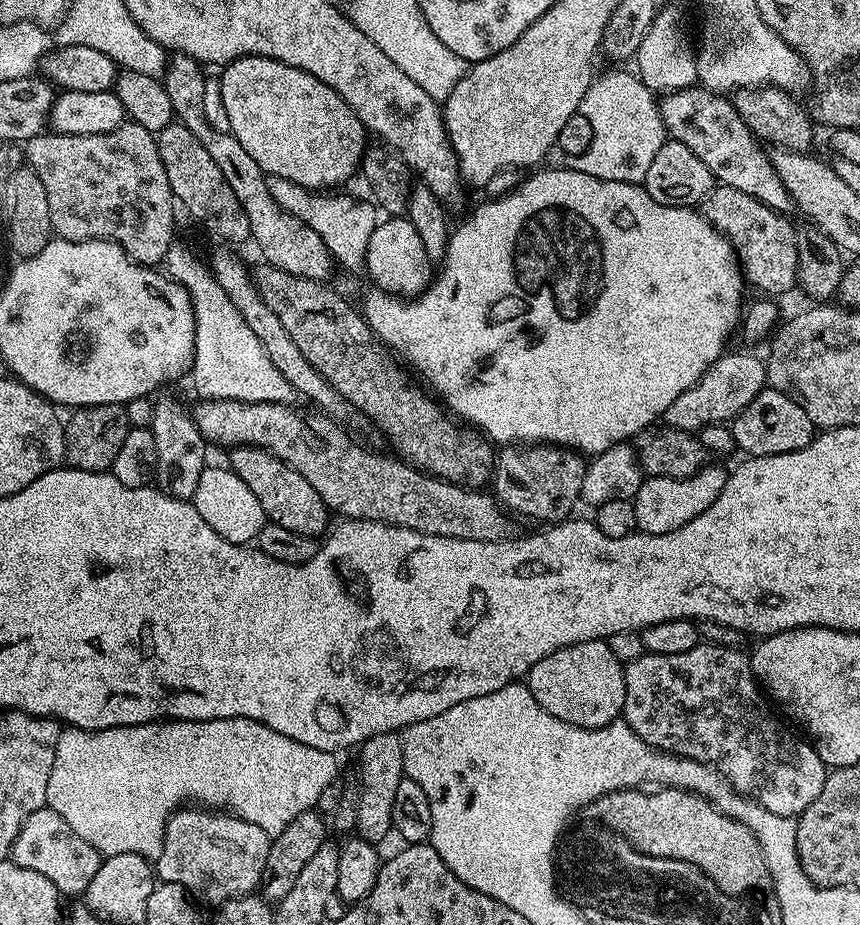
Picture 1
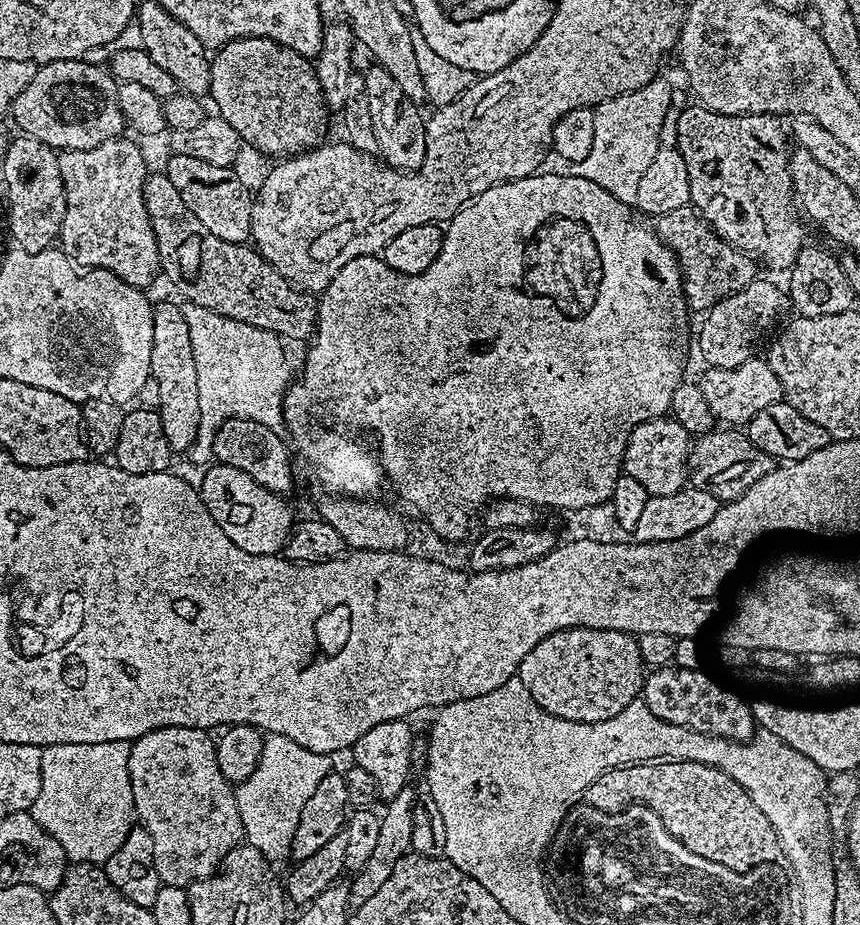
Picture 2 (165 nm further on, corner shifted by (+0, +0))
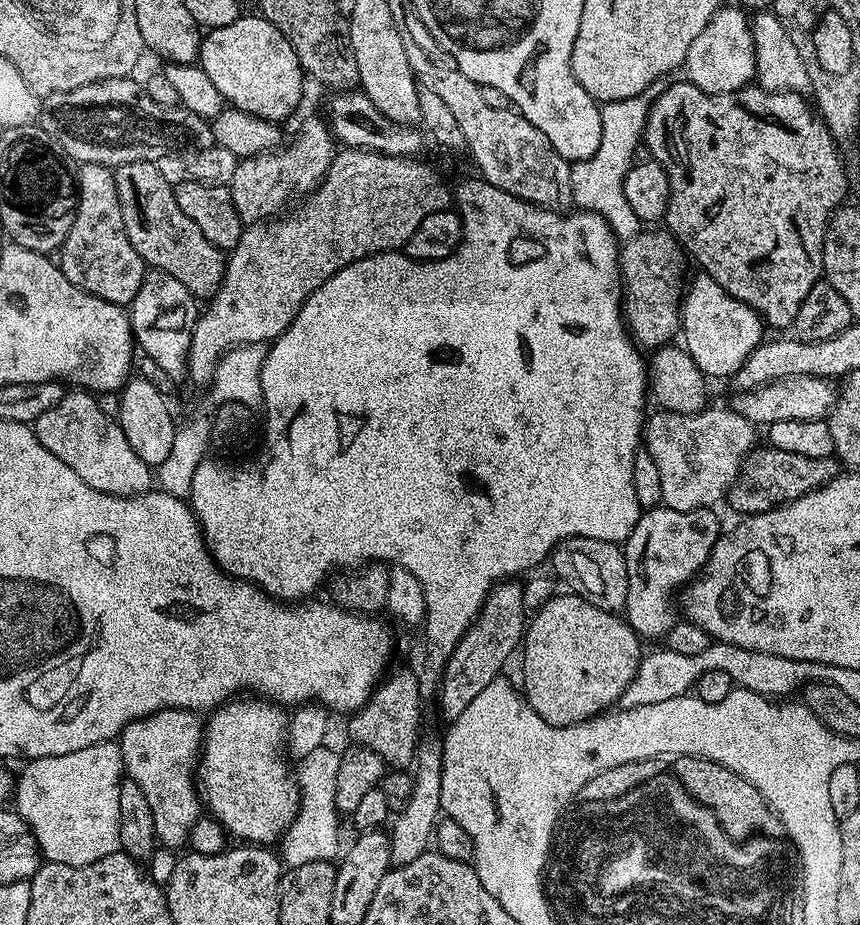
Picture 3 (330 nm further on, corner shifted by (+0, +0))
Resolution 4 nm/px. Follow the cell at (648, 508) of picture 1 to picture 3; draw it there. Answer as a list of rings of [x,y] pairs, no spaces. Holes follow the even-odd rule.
[[[650,508],[641,511],[634,530],[623,541],[626,574],[629,575],[626,619],[641,641],[663,641],[669,630],[676,625],[678,604],[672,601],[672,591],[695,580],[708,561],[716,539],[722,534],[720,520],[714,513],[712,508]]]

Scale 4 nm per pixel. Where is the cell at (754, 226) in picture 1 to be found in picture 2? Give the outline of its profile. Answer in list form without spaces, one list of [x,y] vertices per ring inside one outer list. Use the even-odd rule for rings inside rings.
[[[691,206],[662,214],[655,221],[654,230],[665,244],[671,246],[672,253],[680,261],[684,298],[689,309],[696,311],[697,308],[700,314],[707,313],[719,300],[738,294],[744,287],[750,286],[752,280],[757,279],[757,261],[747,251],[723,240]]]

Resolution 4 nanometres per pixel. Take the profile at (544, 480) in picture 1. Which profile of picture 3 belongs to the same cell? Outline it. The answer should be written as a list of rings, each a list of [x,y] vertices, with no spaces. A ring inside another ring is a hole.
[[[500,582],[489,592],[488,597],[476,615],[466,634],[454,646],[450,658],[444,664],[444,671],[438,680],[438,701],[445,721],[451,722],[474,702],[480,691],[486,690],[490,682],[501,675],[504,663],[512,656],[512,651],[521,647],[526,631],[526,609],[524,590],[516,582]]]

